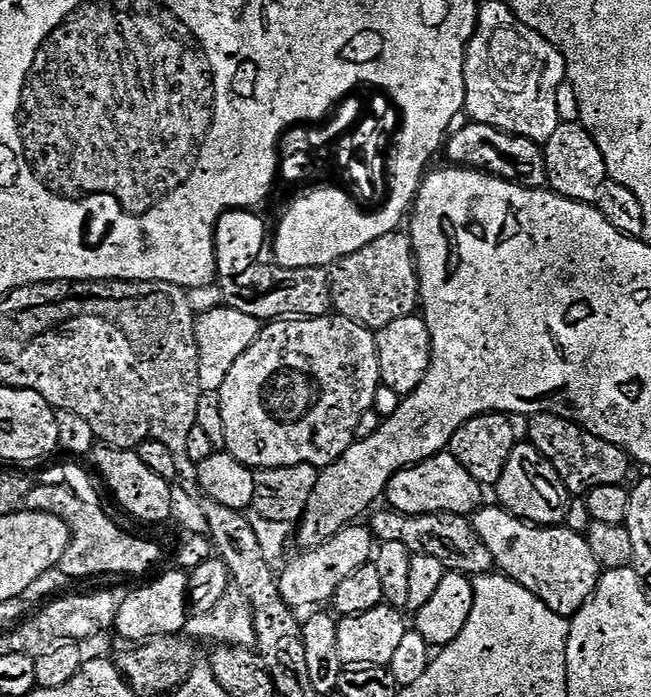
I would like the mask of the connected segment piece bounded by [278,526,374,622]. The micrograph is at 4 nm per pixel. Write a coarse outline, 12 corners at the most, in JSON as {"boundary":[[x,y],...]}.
{"boundary":[[367,527],[341,529],[278,581],[303,622],[373,559]]}

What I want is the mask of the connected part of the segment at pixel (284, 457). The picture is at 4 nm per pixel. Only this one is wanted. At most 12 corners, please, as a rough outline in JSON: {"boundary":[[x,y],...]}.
{"boundary":[[352,320],[272,322],[218,393],[227,455],[327,470],[381,391]]}

